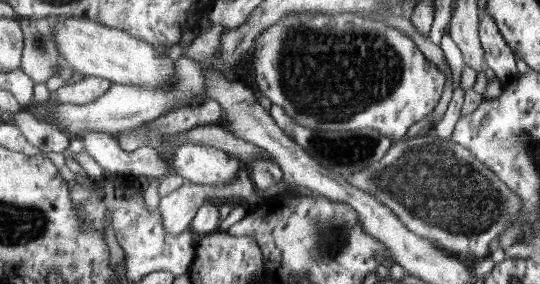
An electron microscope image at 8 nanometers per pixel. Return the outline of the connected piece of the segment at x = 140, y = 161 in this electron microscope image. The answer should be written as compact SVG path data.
M86 133L81 138L85 151L107 174L132 181L142 177L162 180L169 174L166 162L153 148L125 151L115 137L106 133Z

